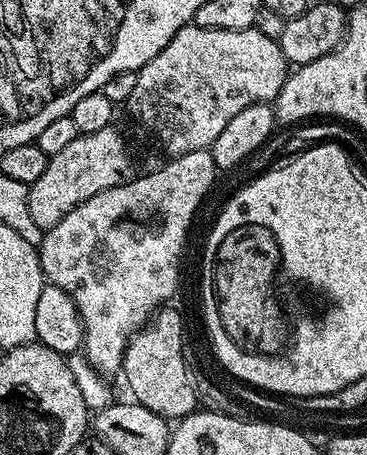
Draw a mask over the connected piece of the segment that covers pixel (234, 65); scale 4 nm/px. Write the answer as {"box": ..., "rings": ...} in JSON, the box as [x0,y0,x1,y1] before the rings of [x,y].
{"box":[127,26,291,157],"rings":[[[186,26],[178,30],[175,38],[137,69],[135,90],[127,101],[127,109],[161,143],[166,157],[182,156],[195,150],[209,150],[227,127],[227,122],[241,110],[252,104],[269,104],[276,100],[279,90],[285,84],[285,77],[291,71],[278,41],[267,38],[254,26],[247,30],[207,30]]]}

